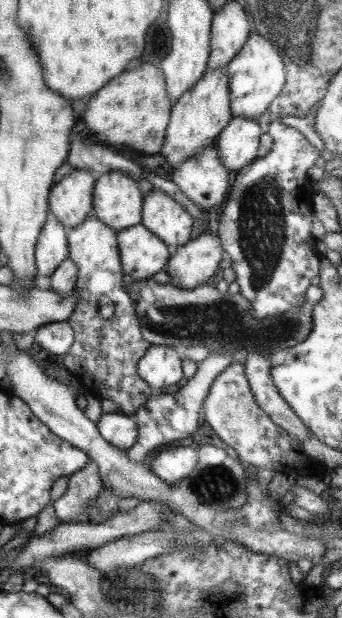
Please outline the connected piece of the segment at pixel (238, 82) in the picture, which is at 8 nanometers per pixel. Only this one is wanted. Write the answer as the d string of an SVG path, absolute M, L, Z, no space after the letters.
M251 32L242 45L241 51L233 56L225 66L232 116L256 118L269 106L269 102L279 94L285 83L284 66L279 54L267 40Z

